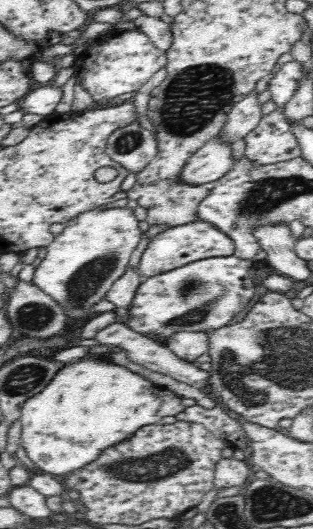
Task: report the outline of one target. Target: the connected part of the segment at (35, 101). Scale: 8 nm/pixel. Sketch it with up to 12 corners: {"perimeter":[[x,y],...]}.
{"perimeter":[[73,67],[24,96],[20,110],[47,118],[64,96]]}

